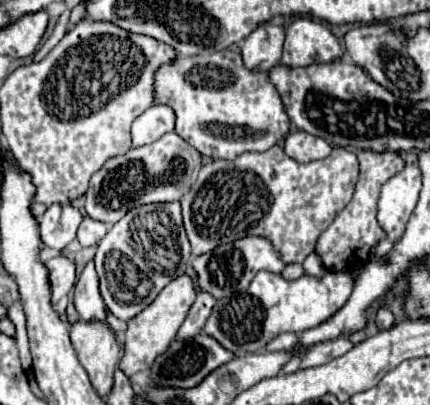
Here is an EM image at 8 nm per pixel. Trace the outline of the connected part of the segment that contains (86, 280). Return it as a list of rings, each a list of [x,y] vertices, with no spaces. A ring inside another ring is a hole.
[[[88,262],[74,286],[74,306],[82,320],[106,320],[106,304],[98,290],[98,274],[94,262]]]

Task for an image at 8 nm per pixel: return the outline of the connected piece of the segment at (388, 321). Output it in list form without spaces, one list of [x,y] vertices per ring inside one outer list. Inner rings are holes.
[[[380,308],[378,314],[376,314],[376,318],[374,318],[374,322],[376,322],[378,330],[386,330],[386,328],[392,328],[392,324],[394,324],[394,316],[392,316],[390,310]]]

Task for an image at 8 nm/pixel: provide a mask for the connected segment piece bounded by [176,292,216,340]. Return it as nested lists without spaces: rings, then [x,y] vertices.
[[[198,292],[196,300],[194,300],[186,320],[184,320],[184,324],[180,326],[180,330],[176,334],[176,338],[186,340],[186,338],[194,338],[194,334],[200,334],[204,324],[206,324],[206,320],[208,320],[208,316],[210,316],[210,312],[212,312],[214,304],[216,304],[216,300],[210,294]]]

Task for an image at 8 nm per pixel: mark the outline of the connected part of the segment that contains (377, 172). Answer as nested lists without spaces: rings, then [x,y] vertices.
[[[360,150],[358,162],[360,162],[360,180],[354,188],[352,200],[336,216],[334,224],[322,232],[322,236],[316,244],[316,254],[322,258],[322,262],[328,270],[350,272],[350,270],[362,268],[370,258],[372,246],[386,236],[376,220],[376,202],[378,202],[378,194],[380,194],[382,184],[388,178],[392,178],[394,174],[398,174],[404,168],[404,162],[400,160],[400,156],[396,152],[376,154],[372,150]]]

